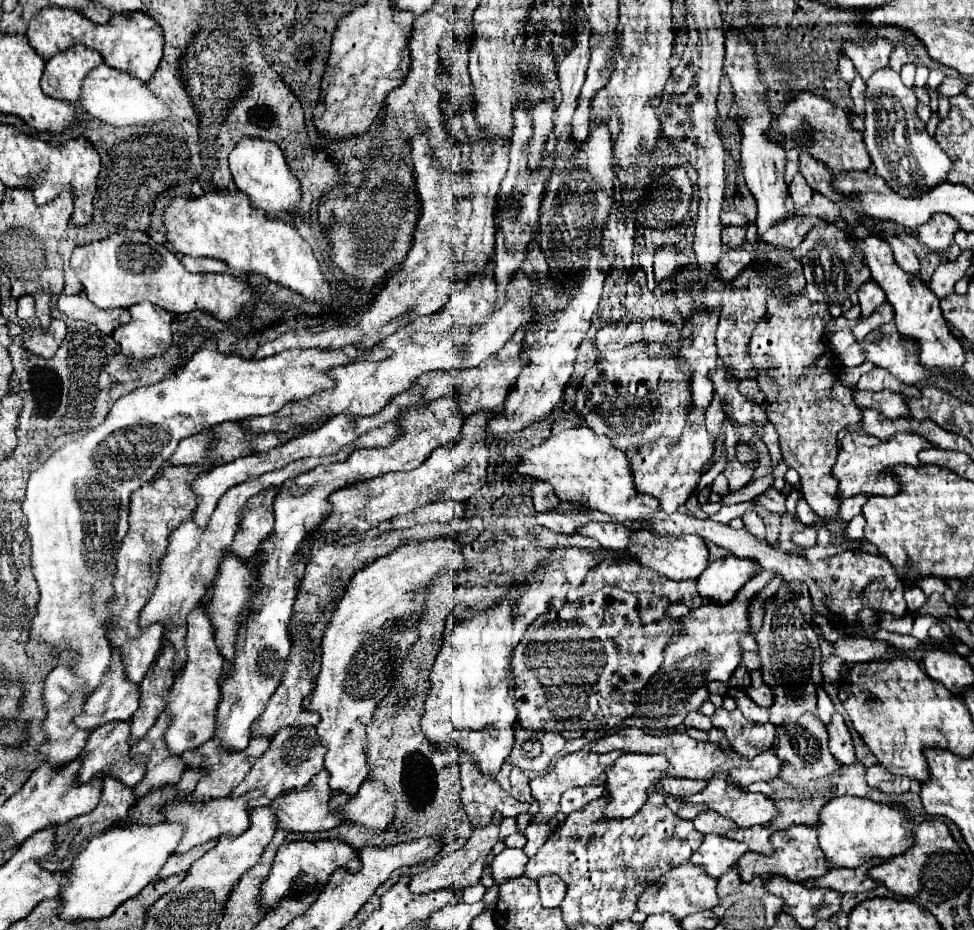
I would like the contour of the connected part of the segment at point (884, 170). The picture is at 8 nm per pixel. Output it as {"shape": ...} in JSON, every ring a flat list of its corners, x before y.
{"shape":[[877,69,867,81,867,91,865,91,865,145,869,151,869,157,875,165,875,173,881,175,885,181,889,181,889,185,893,185,893,189,897,189,897,193,901,193,903,197,911,195,917,197,917,193,921,193,921,189,929,189,937,183,947,181,947,173,951,169,949,165,949,157,945,153,941,153,937,141,927,133,925,123,919,119,917,115,917,97,913,93,911,87,905,87,899,73,893,69]]}

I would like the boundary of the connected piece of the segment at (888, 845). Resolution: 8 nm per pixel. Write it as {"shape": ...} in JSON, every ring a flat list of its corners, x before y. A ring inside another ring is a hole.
{"shape":[[843,795,843,797,831,799,821,809,819,817,821,817,821,823,817,825,819,845,831,865,857,867,873,857,891,859,899,853,911,849,911,845,915,843,913,825,905,825,907,813,899,805,877,803,871,799]]}

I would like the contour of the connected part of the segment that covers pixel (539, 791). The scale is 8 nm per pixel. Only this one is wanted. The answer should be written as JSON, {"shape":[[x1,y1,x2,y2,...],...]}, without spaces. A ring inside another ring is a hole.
{"shape":[[583,747,577,753,561,757,555,763,553,769,549,769,545,775,541,775,541,777,537,777,537,779,533,779,529,783,533,797,539,801,541,813,547,815,547,817,553,817,559,811,559,799,561,799,563,791,567,791,571,787,577,787,577,785,601,785,601,783,605,783,605,777,607,777,607,773,605,773,607,769,605,767,611,767,619,755,623,755,623,753,603,753,603,755,599,755,599,753,591,751,591,747]]}

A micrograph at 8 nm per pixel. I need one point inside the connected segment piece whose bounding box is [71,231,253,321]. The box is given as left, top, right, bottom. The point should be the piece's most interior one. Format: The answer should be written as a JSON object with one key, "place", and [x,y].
{"place":[126,268]}

